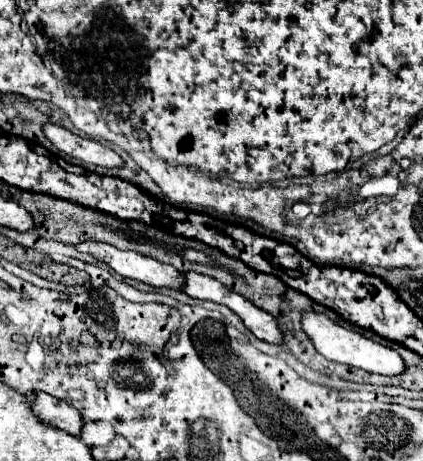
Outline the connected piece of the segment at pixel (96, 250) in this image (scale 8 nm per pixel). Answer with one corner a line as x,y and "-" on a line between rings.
82,242
76,246
80,252
92,254
96,260
106,262
116,274
124,278
132,278
144,284
150,284
154,288
172,288
172,290
184,290
184,274
176,268
162,264
150,256
138,254
138,252
124,252
104,242

